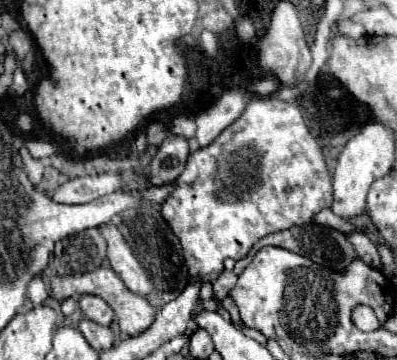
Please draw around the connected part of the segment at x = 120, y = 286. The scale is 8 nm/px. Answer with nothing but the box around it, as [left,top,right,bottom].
[52,267,156,337]

